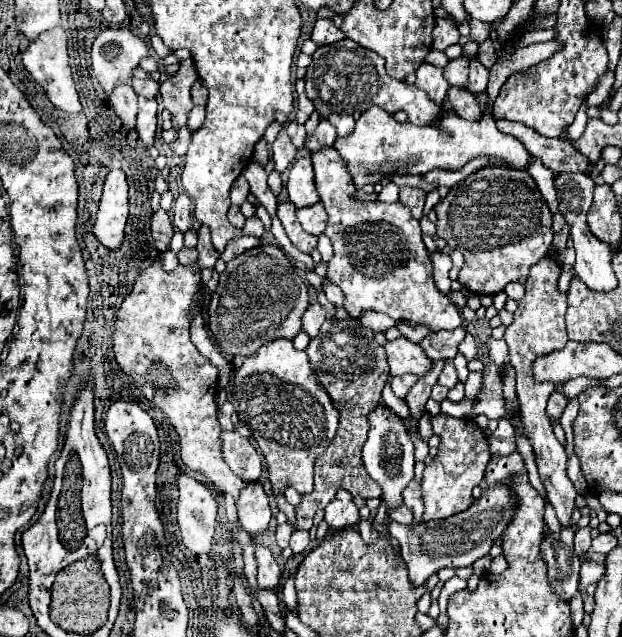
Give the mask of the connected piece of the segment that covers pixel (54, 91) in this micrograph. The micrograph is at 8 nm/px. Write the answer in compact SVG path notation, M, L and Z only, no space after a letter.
M61 26L39 34L23 52L23 64L29 70L29 74L45 88L49 100L69 112L81 112L81 102L79 102L79 94L75 90L75 82L73 82L73 74L71 74L71 66L69 66L69 54L67 54L67 36L65 30Z

